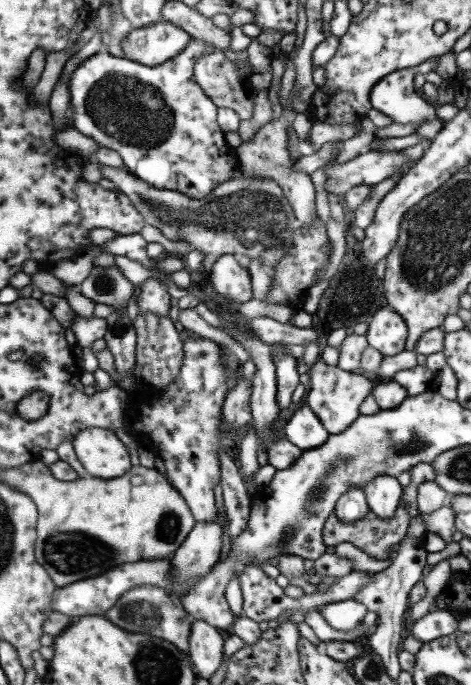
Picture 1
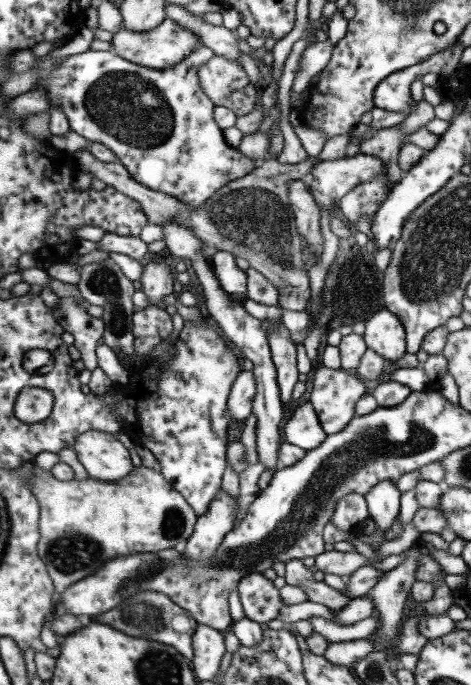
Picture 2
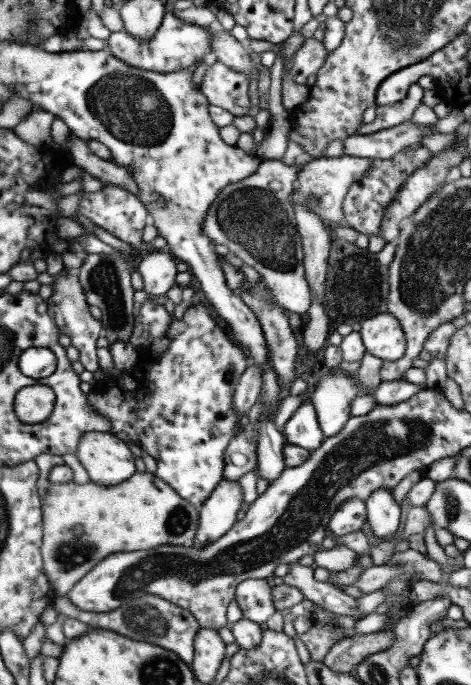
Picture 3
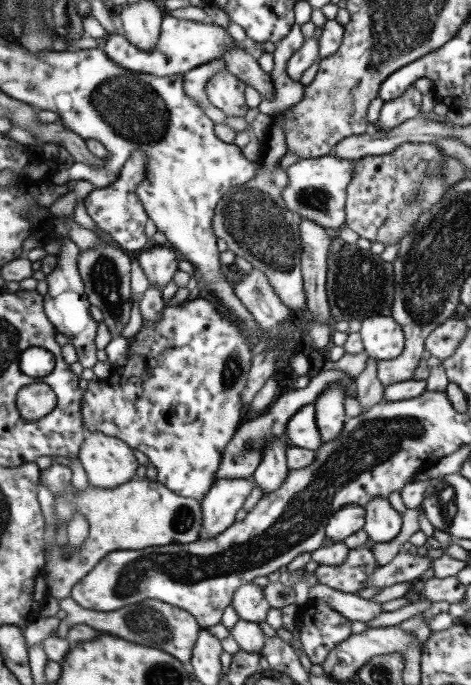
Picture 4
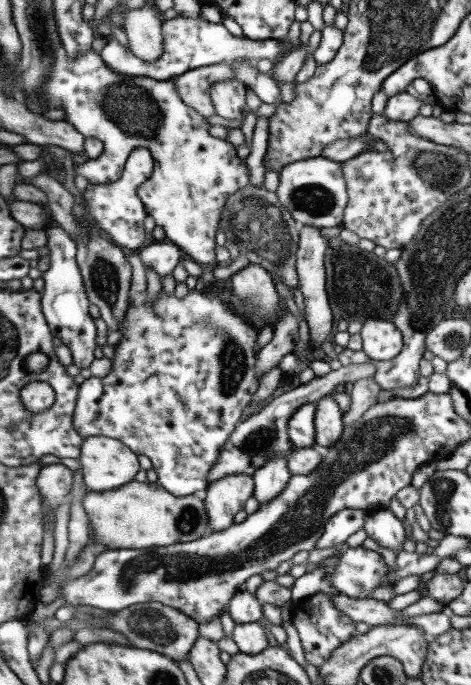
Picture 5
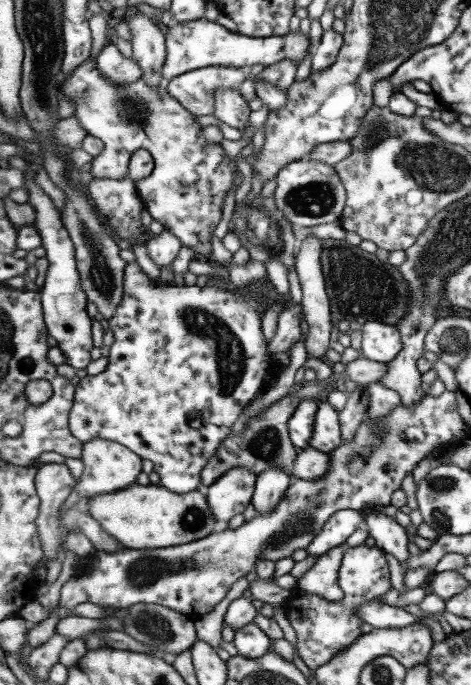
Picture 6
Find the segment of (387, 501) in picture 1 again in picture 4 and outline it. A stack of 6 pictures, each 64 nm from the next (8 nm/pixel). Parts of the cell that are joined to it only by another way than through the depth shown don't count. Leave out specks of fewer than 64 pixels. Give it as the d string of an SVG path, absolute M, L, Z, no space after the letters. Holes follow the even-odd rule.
M371 500L371 504L365 506L365 526L363 532L367 538L375 544L387 544L393 542L401 532L401 516L393 512L387 500Z

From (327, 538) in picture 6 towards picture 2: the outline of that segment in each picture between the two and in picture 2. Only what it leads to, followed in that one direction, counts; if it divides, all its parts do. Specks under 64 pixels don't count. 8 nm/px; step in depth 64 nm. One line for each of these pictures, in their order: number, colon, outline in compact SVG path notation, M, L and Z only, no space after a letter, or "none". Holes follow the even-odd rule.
2: M351 492L339 500L339 506L335 508L335 516L331 518L331 524L341 532L351 532L357 526L361 526L369 518L365 496Z
3: M345 500L335 516L331 516L331 534L333 536L347 536L351 532L359 532L361 524L367 522L365 502L361 500Z
4: M345 506L343 510L331 516L331 524L327 524L327 540L331 544L343 542L347 536L363 530L365 526L365 508L361 506Z
5: M345 508L337 516L331 516L331 524L327 524L327 532L323 540L319 540L317 550L329 550L339 544L345 544L347 538L359 532L365 524L365 510L349 510Z

